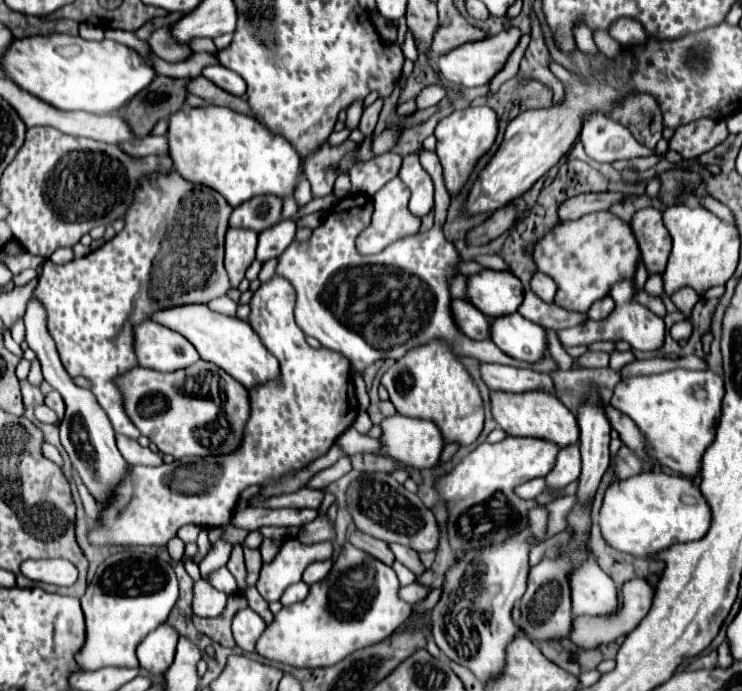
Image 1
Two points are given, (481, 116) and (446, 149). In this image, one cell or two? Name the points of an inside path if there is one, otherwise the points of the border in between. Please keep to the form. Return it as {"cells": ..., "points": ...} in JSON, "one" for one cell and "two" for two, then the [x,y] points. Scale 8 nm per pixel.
{"cells":"one","points":[[469,141]]}

